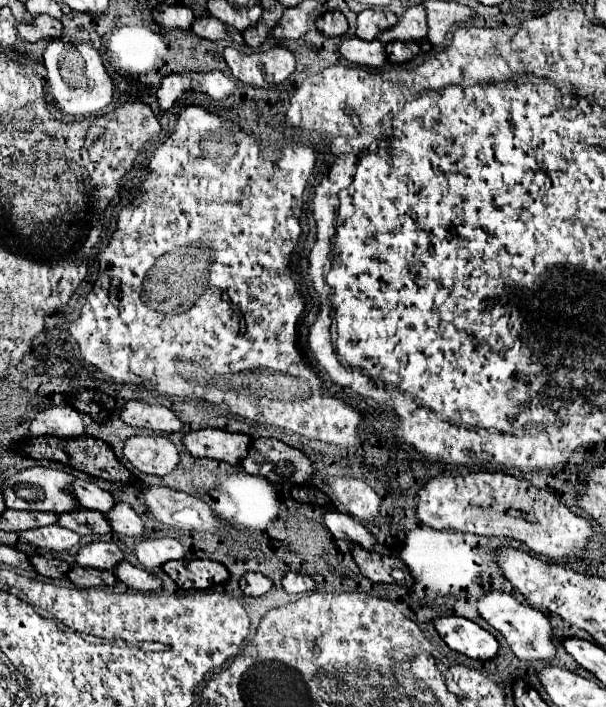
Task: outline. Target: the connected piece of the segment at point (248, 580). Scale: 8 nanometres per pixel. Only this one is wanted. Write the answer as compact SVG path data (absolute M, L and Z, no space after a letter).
M245 573L239 581L241 589L245 595L251 595L251 597L261 597L265 595L271 587L273 587L273 581L261 573Z

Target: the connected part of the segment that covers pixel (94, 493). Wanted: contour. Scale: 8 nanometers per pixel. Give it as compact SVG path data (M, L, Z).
M75 479L73 493L77 495L77 501L81 503L81 507L95 509L95 511L101 511L101 513L109 513L117 503L115 497L109 491L97 487L91 481L83 481L83 479Z

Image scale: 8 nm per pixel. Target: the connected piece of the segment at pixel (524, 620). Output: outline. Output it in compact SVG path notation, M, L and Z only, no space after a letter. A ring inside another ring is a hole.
M487 593L485 597L479 599L477 607L479 607L481 617L507 639L511 651L521 661L551 661L557 657L557 645L553 641L553 627L547 615L543 615L535 607L517 601L509 593Z

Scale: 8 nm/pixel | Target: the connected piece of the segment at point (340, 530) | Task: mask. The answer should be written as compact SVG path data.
M337 511L325 513L323 523L327 525L327 529L331 529L331 533L333 533L337 539L343 539L343 541L349 541L349 543L353 543L353 545L365 547L365 549L369 549L369 551L377 545L375 535L373 535L361 521L353 519L353 517L347 515L347 513L337 513Z

